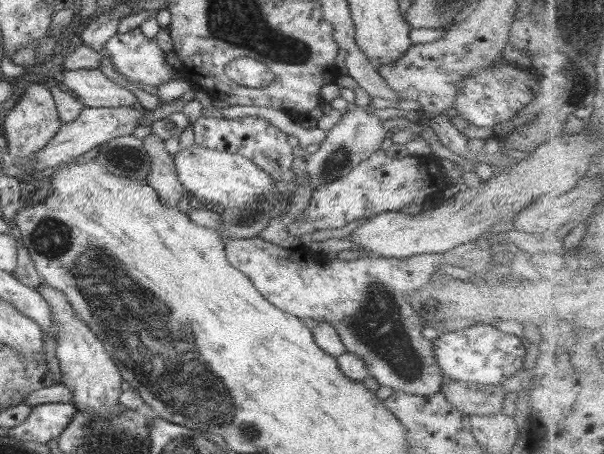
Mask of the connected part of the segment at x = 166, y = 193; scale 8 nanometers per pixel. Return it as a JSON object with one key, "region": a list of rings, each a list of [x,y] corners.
{"region":[[[156,133],[148,134],[143,142],[152,162],[147,184],[156,190],[164,205],[178,207],[184,188],[178,181],[173,155],[166,151],[164,141]]]}

